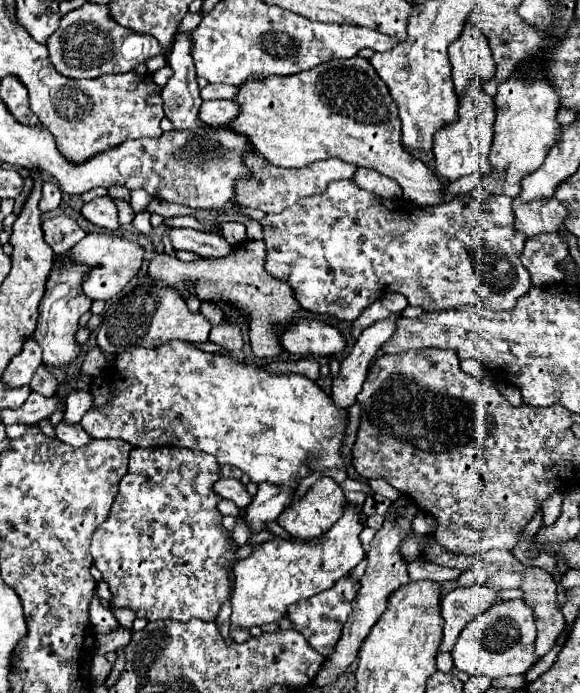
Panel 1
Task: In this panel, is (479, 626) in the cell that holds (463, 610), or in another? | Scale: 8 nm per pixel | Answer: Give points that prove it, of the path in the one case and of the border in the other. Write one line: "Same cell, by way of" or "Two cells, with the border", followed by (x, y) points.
Two cells, with the border (450, 652), (454, 648), (466, 623), (469, 623), (474, 617), (490, 609), (494, 604)

